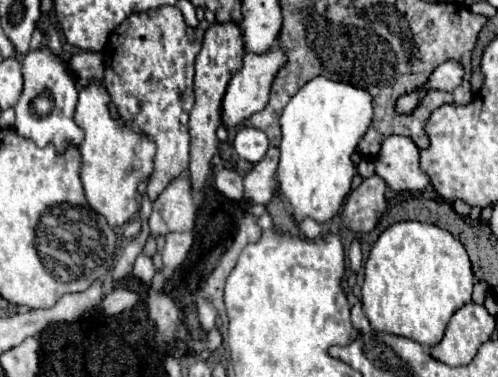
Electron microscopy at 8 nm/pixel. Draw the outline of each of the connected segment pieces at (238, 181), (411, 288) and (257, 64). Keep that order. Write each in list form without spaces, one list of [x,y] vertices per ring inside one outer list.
[[[220,170],[216,174],[216,188],[230,200],[242,200],[244,196],[244,178],[234,170]]]
[[[398,222],[380,234],[364,264],[362,308],[376,332],[436,346],[450,316],[470,302],[476,278],[464,246],[434,224]]]
[[[280,46],[270,48],[264,54],[246,52],[244,68],[232,76],[232,80],[228,84],[228,90],[226,90],[226,96],[224,96],[224,104],[222,104],[222,122],[224,122],[224,126],[238,126],[240,122],[248,120],[254,112],[260,112],[268,104],[272,80],[276,78],[278,70],[284,68],[284,66],[286,66],[286,54],[282,52]]]

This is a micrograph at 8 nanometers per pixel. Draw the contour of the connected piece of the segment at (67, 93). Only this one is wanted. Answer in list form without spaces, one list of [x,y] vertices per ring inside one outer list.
[[[40,46],[24,56],[22,74],[24,92],[16,104],[16,132],[20,132],[20,136],[28,136],[38,146],[52,142],[56,148],[64,148],[64,140],[72,140],[78,146],[84,140],[84,132],[74,122],[78,90],[66,62],[58,58],[48,46]]]

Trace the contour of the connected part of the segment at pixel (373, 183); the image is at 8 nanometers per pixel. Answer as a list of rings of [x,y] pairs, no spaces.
[[[380,176],[366,178],[358,188],[354,188],[342,206],[340,218],[346,228],[356,234],[370,232],[380,216],[386,212],[386,182]]]

